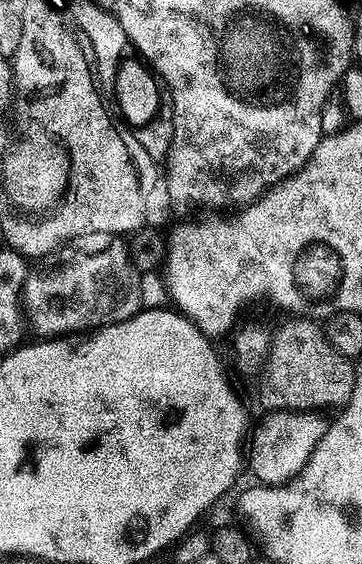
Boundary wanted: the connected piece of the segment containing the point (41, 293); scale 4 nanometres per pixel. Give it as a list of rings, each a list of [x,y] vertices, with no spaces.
[[[120,238],[113,240],[96,254],[66,246],[50,266],[28,274],[21,299],[29,323],[36,324],[37,337],[72,336],[80,330],[88,332],[117,324],[141,311],[141,271],[132,260],[129,243]]]

